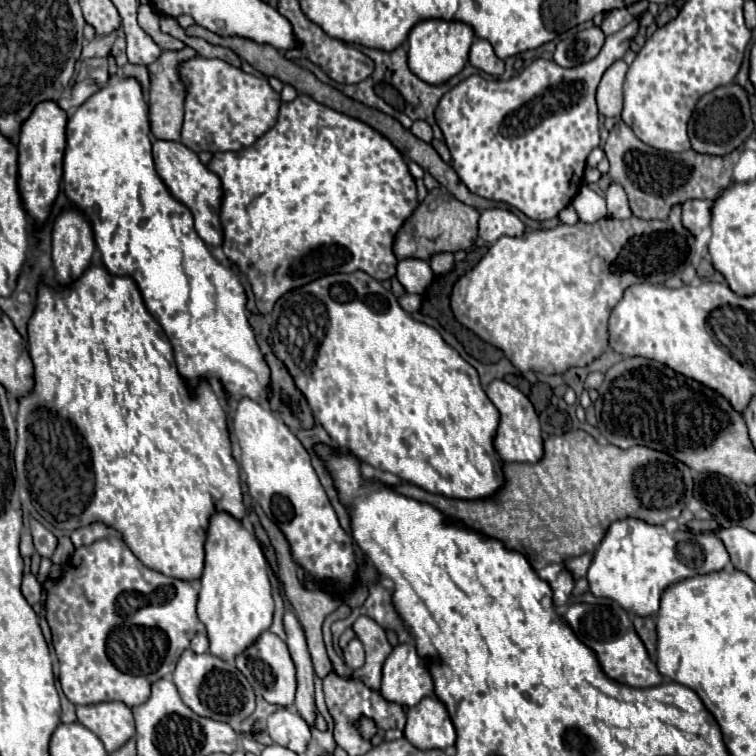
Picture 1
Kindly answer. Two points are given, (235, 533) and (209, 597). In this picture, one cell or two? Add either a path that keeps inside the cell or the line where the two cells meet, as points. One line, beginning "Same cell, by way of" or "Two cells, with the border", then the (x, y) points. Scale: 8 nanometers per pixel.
Same cell, by way of (223, 564), (217, 577)

